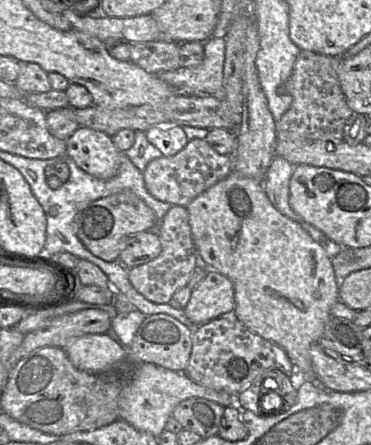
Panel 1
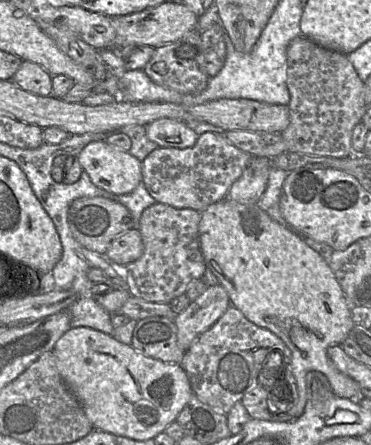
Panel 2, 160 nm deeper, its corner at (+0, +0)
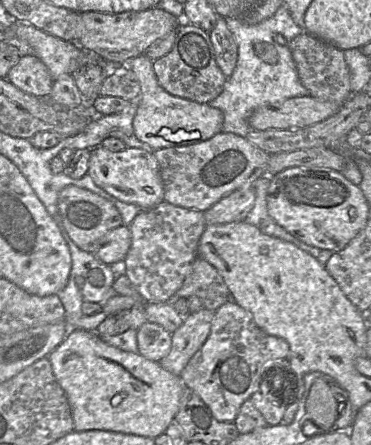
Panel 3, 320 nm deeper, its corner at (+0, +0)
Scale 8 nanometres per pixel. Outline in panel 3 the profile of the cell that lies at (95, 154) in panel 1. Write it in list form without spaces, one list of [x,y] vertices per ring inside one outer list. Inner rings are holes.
[[[100,145],[91,149],[88,175],[110,195],[123,202],[135,204],[141,210],[151,209],[165,201],[159,164],[153,151],[126,147],[115,152]]]

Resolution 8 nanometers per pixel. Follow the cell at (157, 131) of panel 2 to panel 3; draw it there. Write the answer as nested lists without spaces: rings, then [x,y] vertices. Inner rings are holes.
[[[145,54],[133,58],[127,65],[140,83],[140,95],[136,101],[137,112],[133,120],[134,132],[140,141],[151,146],[152,151],[203,142],[222,132],[223,112],[208,103],[198,103],[169,94],[159,84],[153,70],[153,61]],[[163,127],[170,128],[174,132],[179,129],[185,130],[186,140],[176,143],[165,139],[160,135]]]

